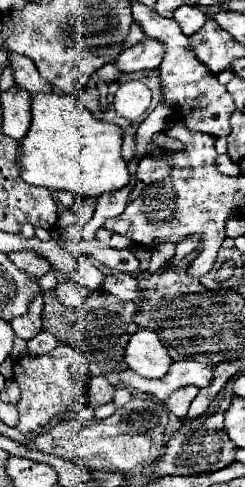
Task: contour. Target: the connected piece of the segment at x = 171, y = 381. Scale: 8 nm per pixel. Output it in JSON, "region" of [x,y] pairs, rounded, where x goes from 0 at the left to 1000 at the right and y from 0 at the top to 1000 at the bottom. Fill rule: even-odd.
{"region":[[[739,739],[739,743],[706,743],[690,764],[657,780],[584,776],[527,756],[510,756],[486,768],[486,780],[527,797],[567,801],[576,809],[624,809],[633,817],[673,821],[682,813],[698,813],[698,805],[714,805],[714,801],[731,801],[739,793],[763,793],[763,789],[804,793],[804,797],[853,793],[861,772],[869,772],[861,752],[812,747],[812,743],[788,743],[788,739]]]}

